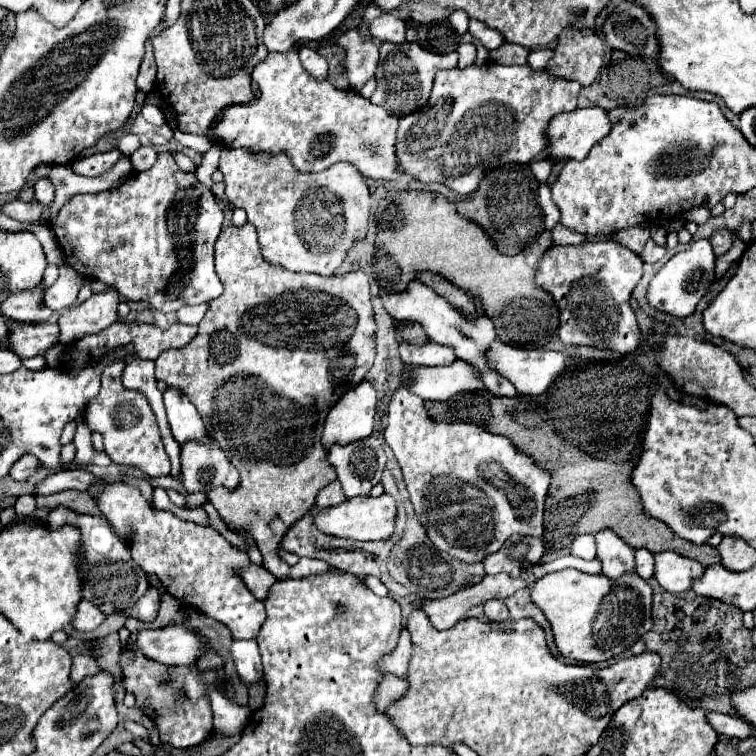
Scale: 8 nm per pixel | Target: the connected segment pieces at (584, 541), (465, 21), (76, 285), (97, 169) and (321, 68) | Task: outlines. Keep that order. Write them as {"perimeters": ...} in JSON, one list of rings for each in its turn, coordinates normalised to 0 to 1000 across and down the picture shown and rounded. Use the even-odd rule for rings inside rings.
{"perimeters":[[[[782,706],[763,709],[763,712],[758,714],[755,733],[758,733],[758,735],[766,735],[766,738],[771,738],[771,741],[784,741],[784,738],[790,735],[790,730],[787,730],[787,709],[782,709]]],[[[599,16],[597,19],[597,32],[604,40],[604,45],[615,45],[618,34],[620,34],[620,24],[615,16]]],[[[91,349],[81,352],[75,373],[60,386],[60,405],[65,405],[73,413],[83,413],[94,402],[99,402],[107,376],[110,376],[107,362],[102,362]]],[[[149,196],[144,201],[134,201],[134,204],[120,204],[120,206],[102,209],[94,217],[94,222],[97,222],[97,228],[102,228],[107,233],[131,233],[131,230],[142,228],[157,209],[160,209],[160,198]]],[[[401,63],[401,66],[396,66],[396,77],[398,77],[401,90],[411,101],[417,101],[419,106],[433,106],[433,79],[427,74],[422,74],[411,63]]]]}

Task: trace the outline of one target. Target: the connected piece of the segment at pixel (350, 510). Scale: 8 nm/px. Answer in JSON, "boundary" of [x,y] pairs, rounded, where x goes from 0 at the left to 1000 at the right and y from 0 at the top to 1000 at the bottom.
{"boundary":[[[507,653],[501,659],[478,656],[456,661],[448,669],[440,669],[435,675],[417,675],[414,672],[417,693],[425,704],[446,712],[459,714],[478,714],[478,717],[493,717],[493,714],[515,714],[522,701],[522,685],[525,685],[525,667],[515,653]]]}

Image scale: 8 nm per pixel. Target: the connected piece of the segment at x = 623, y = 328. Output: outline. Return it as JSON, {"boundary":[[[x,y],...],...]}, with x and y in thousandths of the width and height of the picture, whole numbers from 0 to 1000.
{"boundary":[[[806,317],[766,325],[729,325],[708,360],[708,376],[729,389],[739,405],[739,447],[745,455],[808,460],[824,471],[853,468],[840,415],[832,405],[835,365],[851,365],[851,344],[832,328]]]}

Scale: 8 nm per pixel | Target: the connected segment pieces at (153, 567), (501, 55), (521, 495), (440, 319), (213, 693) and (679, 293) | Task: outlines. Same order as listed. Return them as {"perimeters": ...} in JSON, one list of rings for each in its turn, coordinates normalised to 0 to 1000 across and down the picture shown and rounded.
{"perimeters":[[[[144,640],[136,648],[136,653],[128,656],[128,669],[149,693],[152,704],[163,714],[173,714],[176,741],[189,751],[192,759],[208,759],[226,788],[231,788],[245,802],[261,802],[271,815],[295,823],[308,836],[311,847],[337,844],[343,839],[351,823],[351,802],[324,778],[319,765],[311,759],[311,751],[329,746],[329,738],[324,730],[316,730],[313,725],[300,720],[300,714],[282,698],[269,698],[258,690],[237,688],[231,680],[221,675],[208,675],[197,669],[187,656],[187,651],[171,640]]],[[[668,56],[668,58],[663,58],[657,66],[649,66],[649,69],[647,69],[647,79],[649,79],[649,82],[657,82],[657,85],[668,85],[668,87],[697,85],[697,71],[700,71],[700,66]]],[[[525,513],[515,532],[515,561],[507,571],[520,595],[549,669],[552,685],[562,698],[567,714],[594,735],[628,746],[657,730],[679,706],[718,706],[718,667],[726,646],[726,624],[705,614],[702,606],[687,601],[668,579],[618,558],[575,558],[560,540],[560,526],[536,513]]],[[[546,373],[541,378],[541,384],[533,389],[517,389],[512,384],[504,384],[504,394],[507,394],[509,410],[515,413],[515,418],[520,423],[549,423],[562,434],[570,452],[594,458],[607,476],[618,476],[618,479],[642,484],[642,479],[639,479],[642,458],[647,458],[647,452],[652,452],[652,447],[657,447],[652,426],[642,415],[618,418],[615,413],[604,410],[599,402],[594,402],[589,394],[575,389],[570,381],[565,381],[557,373]]],[[[278,907],[275,918],[279,927],[282,940],[282,963],[287,971],[298,971],[298,974],[308,974],[316,971],[329,947],[332,947],[332,937],[329,934],[316,934],[313,929],[303,926],[286,907]]],[[[919,317],[909,331],[893,336],[858,373],[856,399],[872,413],[888,415],[890,421],[903,423],[914,418],[925,402],[925,397],[935,389],[940,373],[946,370],[946,336],[938,317]]]]}

